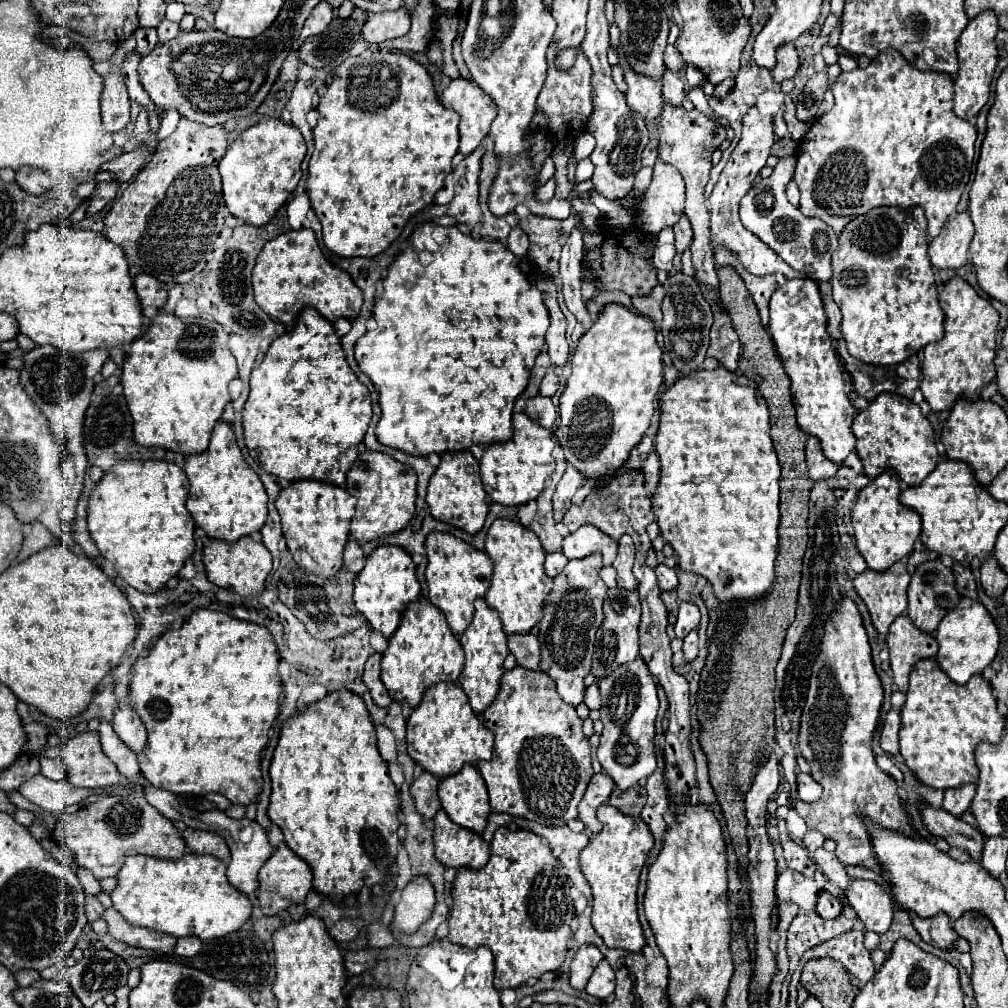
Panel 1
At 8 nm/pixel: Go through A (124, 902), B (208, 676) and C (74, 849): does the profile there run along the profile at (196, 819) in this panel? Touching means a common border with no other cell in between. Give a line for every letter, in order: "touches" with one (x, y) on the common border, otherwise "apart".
A: touches (233, 885)
B: touches (160, 788)
C: touches (157, 809)

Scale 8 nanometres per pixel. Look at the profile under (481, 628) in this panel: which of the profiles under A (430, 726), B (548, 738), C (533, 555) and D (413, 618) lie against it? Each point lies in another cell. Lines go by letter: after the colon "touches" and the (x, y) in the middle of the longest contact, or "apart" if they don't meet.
A: touches (468, 698)
B: touches (496, 694)
C: touches (498, 614)
D: touches (463, 654)

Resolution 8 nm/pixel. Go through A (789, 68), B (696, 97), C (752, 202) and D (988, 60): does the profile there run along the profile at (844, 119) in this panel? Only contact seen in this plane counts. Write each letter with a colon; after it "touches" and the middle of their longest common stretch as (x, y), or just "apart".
A: apart
B: apart
C: touches (819, 218)
D: touches (953, 104)

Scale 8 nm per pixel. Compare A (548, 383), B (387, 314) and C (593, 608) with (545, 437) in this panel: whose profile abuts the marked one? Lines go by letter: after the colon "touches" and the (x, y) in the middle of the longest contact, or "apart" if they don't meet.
A: apart
B: touches (509, 437)
C: apart

